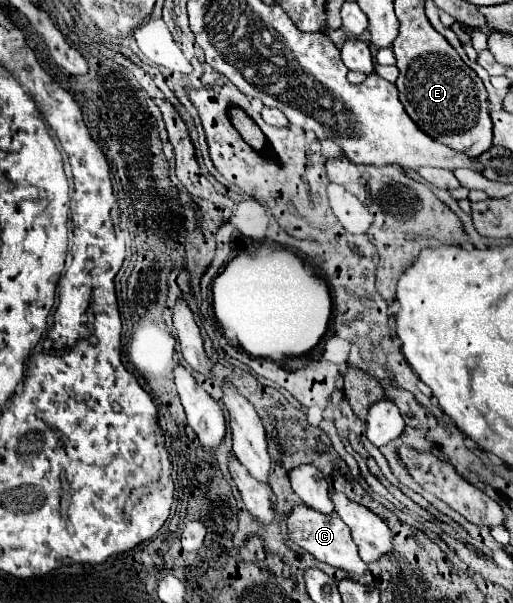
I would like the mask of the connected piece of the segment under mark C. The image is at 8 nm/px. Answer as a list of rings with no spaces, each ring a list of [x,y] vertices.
[[[295,507],[293,513],[287,519],[287,527],[289,527],[289,539],[293,543],[297,543],[299,547],[303,547],[305,551],[309,551],[313,557],[317,557],[319,561],[343,569],[349,575],[361,577],[367,573],[367,563],[359,557],[359,549],[355,547],[355,541],[351,539],[351,531],[349,527],[339,519],[339,515],[331,513],[331,515],[323,515],[319,511],[313,511],[309,507]]]

